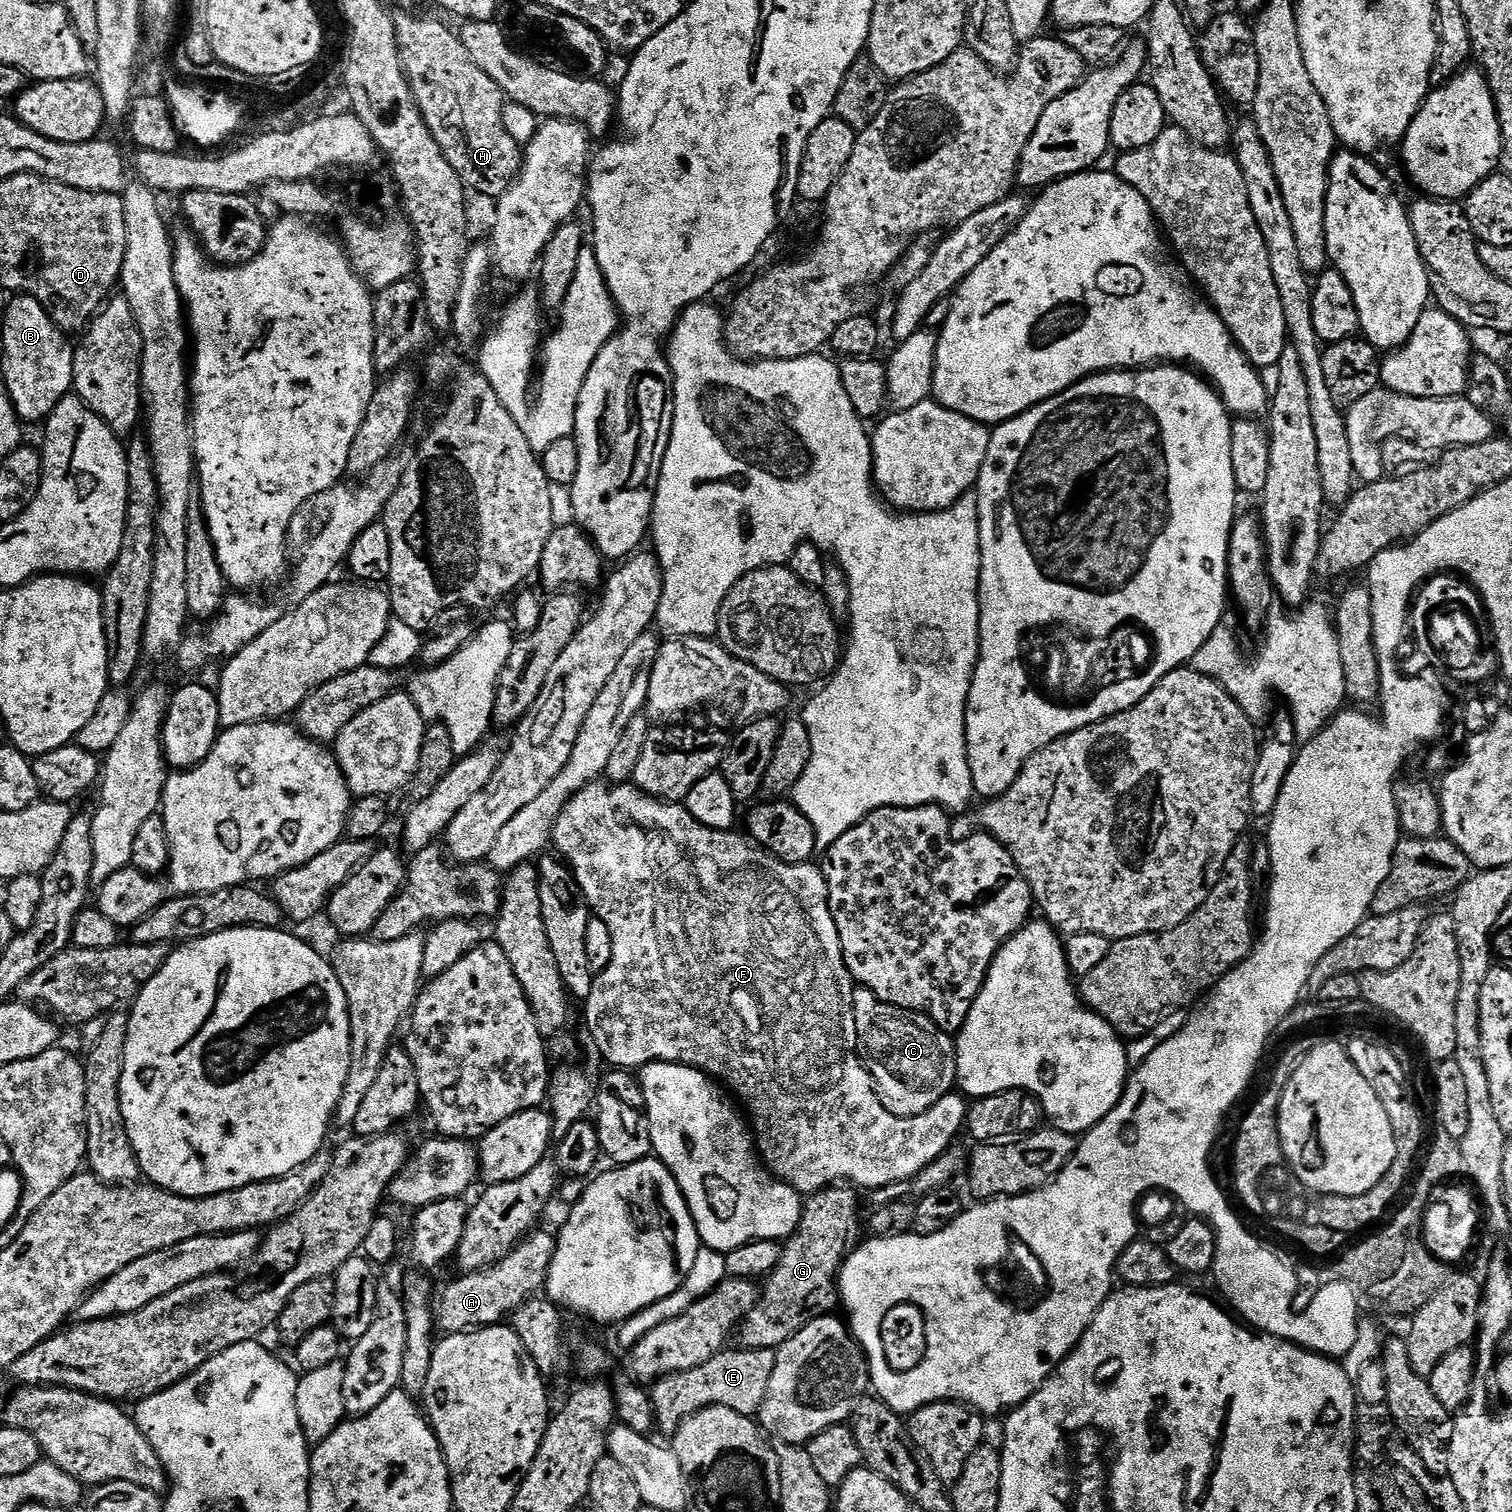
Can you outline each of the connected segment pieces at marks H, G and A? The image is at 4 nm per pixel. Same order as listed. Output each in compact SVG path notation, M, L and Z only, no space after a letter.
M400 14L395 17L396 38L400 47L400 61L404 76L416 99L418 110L434 134L434 142L442 146L442 154L458 170L465 185L484 196L498 198L516 181L522 163L522 146L510 138L510 130L504 125L506 97L503 90L470 58L466 46L455 31L451 32L440 20L419 20L416 14Z
M825 1186L803 1201L798 1234L788 1237L778 1266L763 1281L760 1299L739 1325L740 1348L781 1348L810 1321L837 1311L840 1267L850 1251L852 1235L862 1228L856 1195L852 1186Z
M536 1232L525 1235L523 1241L512 1249L506 1258L502 1258L497 1264L489 1268L483 1268L477 1272L466 1272L457 1275L457 1280L452 1280L444 1289L437 1291L434 1296L432 1315L437 1329L441 1333L451 1334L453 1332L470 1332L473 1328L489 1328L491 1324L507 1321L516 1309L520 1308L528 1300L537 1295L536 1292L545 1287L552 1261L552 1251L556 1248L556 1236L548 1232Z

